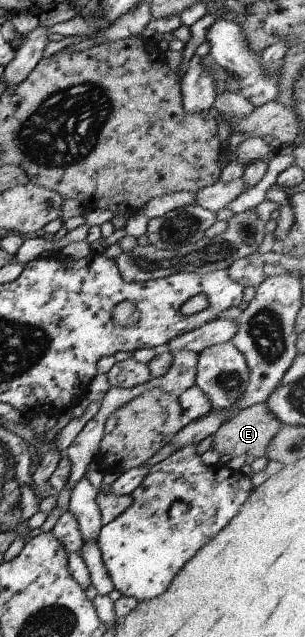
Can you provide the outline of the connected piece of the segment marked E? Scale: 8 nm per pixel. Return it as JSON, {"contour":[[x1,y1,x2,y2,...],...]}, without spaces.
{"contour":[[258,403,238,413,222,423,213,434,211,449,219,456,230,455,238,458,252,455,254,458,264,457,272,437,284,429,266,407,266,403]]}

